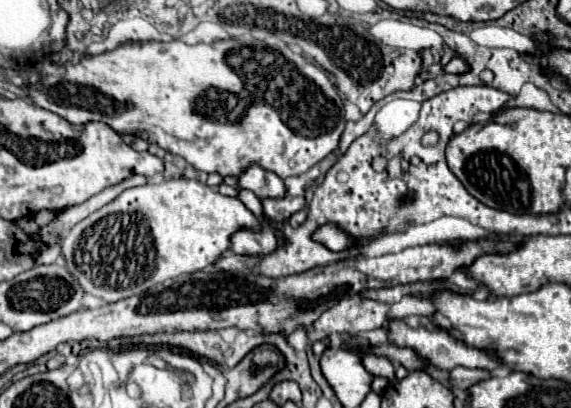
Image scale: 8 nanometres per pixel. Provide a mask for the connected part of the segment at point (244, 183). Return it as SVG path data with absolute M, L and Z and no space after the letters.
M252 163L250 167L246 167L240 173L238 185L242 189L250 189L260 199L266 199L266 197L276 199L276 197L286 195L284 181L278 175L274 175L272 171L266 171L260 165L256 165L256 163Z

